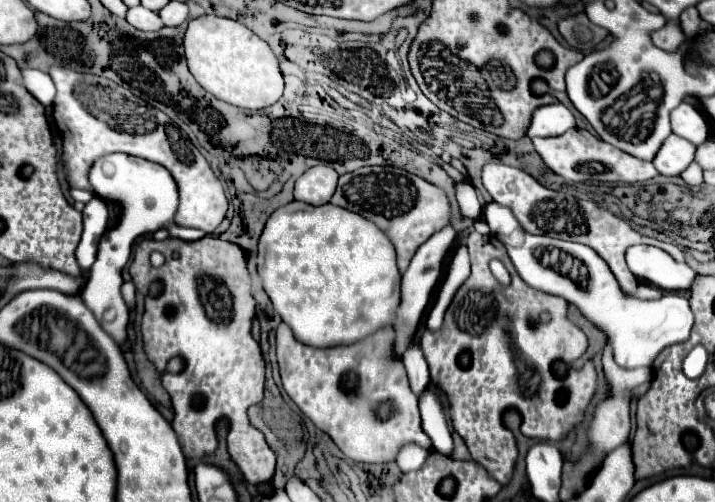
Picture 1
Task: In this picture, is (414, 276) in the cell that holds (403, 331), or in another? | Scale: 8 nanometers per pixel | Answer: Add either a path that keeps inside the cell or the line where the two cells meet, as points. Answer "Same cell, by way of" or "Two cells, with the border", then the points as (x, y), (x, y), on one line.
Same cell, by way of (416, 304)

